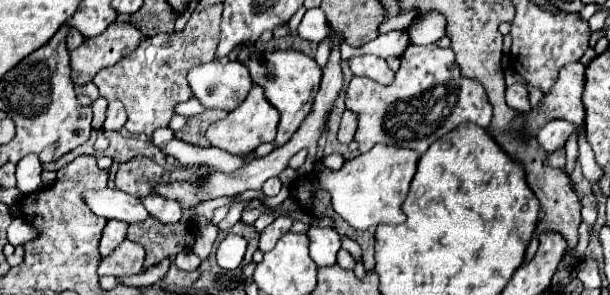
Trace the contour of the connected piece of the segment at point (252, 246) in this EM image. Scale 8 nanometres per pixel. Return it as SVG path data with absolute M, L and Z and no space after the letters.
M234 225L228 233L238 233L248 241L248 263L250 263L252 253L258 249L258 231L254 227L248 227L248 225Z

